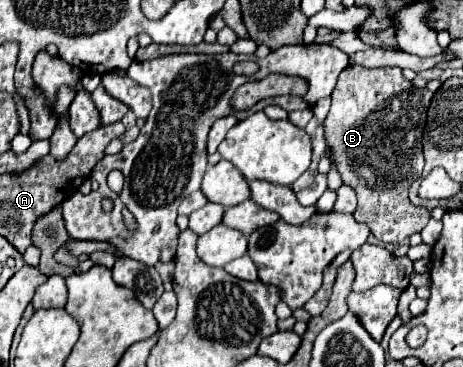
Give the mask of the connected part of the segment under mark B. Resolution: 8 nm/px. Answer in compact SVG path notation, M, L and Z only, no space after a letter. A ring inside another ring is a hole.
M349 66L341 72L335 90L333 104L325 118L325 142L329 148L329 158L333 158L337 172L343 184L351 186L357 192L359 206L355 212L355 220L363 222L371 228L373 236L387 244L401 244L415 232L421 232L431 218L431 212L421 206L413 206L409 202L407 190L411 182L423 172L423 148L421 148L421 132L427 120L427 108L431 104L433 94L429 90L415 88L409 80L403 78L401 68L363 68Z

